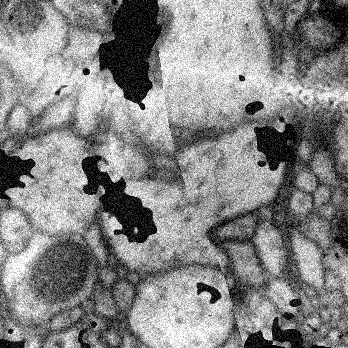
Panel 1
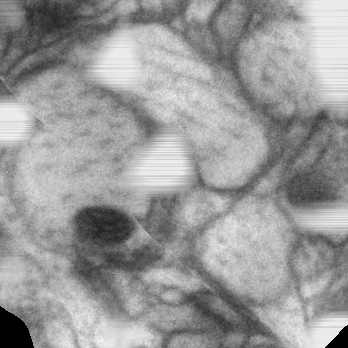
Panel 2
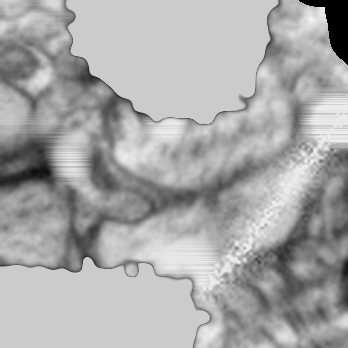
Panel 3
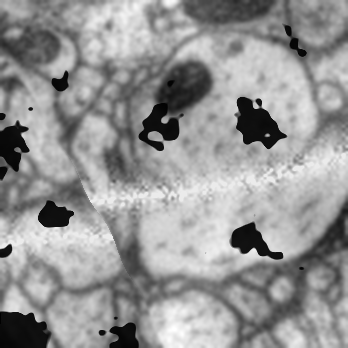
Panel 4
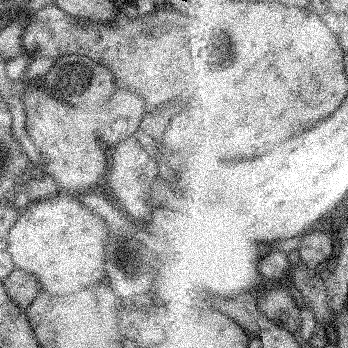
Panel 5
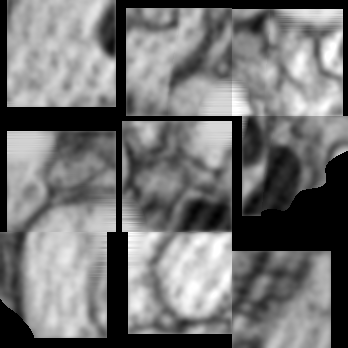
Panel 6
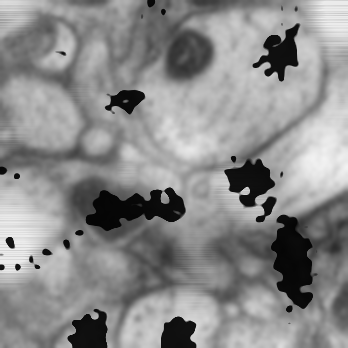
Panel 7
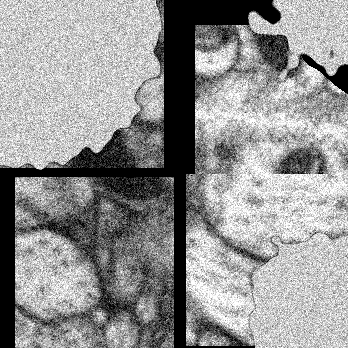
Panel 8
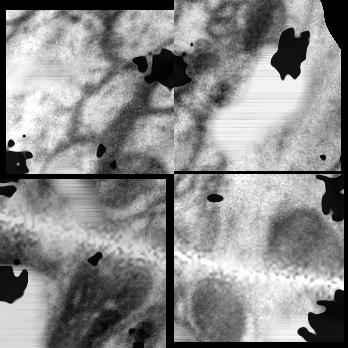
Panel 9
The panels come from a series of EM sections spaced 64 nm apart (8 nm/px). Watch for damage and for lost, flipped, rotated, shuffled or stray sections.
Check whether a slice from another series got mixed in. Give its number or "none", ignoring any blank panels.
9

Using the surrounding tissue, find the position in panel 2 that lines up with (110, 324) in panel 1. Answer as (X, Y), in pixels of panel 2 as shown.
(335, 119)

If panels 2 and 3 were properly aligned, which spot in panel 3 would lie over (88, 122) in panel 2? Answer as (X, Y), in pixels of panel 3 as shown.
(219, 151)

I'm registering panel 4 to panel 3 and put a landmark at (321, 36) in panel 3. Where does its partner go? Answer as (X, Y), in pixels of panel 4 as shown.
(347, 46)

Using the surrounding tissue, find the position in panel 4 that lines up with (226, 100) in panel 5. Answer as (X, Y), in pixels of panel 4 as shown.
(204, 128)

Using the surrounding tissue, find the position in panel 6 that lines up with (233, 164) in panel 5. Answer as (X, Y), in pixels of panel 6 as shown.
(26, 216)

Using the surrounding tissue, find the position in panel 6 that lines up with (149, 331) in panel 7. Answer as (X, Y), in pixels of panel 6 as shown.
(221, 252)

